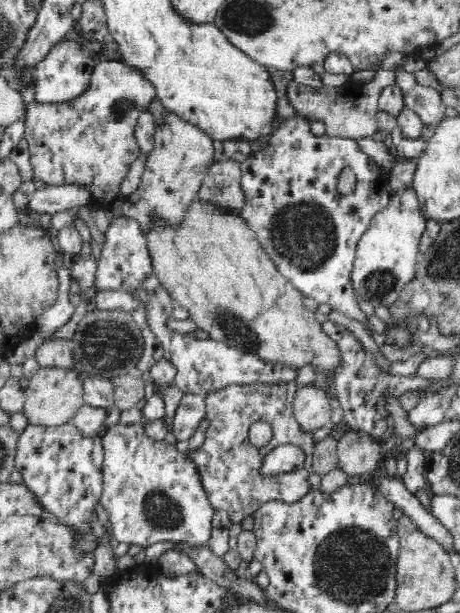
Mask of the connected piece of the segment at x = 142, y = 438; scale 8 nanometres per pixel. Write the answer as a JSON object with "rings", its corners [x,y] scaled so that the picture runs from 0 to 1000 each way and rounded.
{"rings":[[[311,688],[235,697],[222,728],[226,811],[220,824],[237,837],[252,883],[304,889],[311,896],[354,881],[411,881],[446,889],[459,876],[470,830],[417,739],[393,739],[385,728],[359,718],[328,716]]]}

